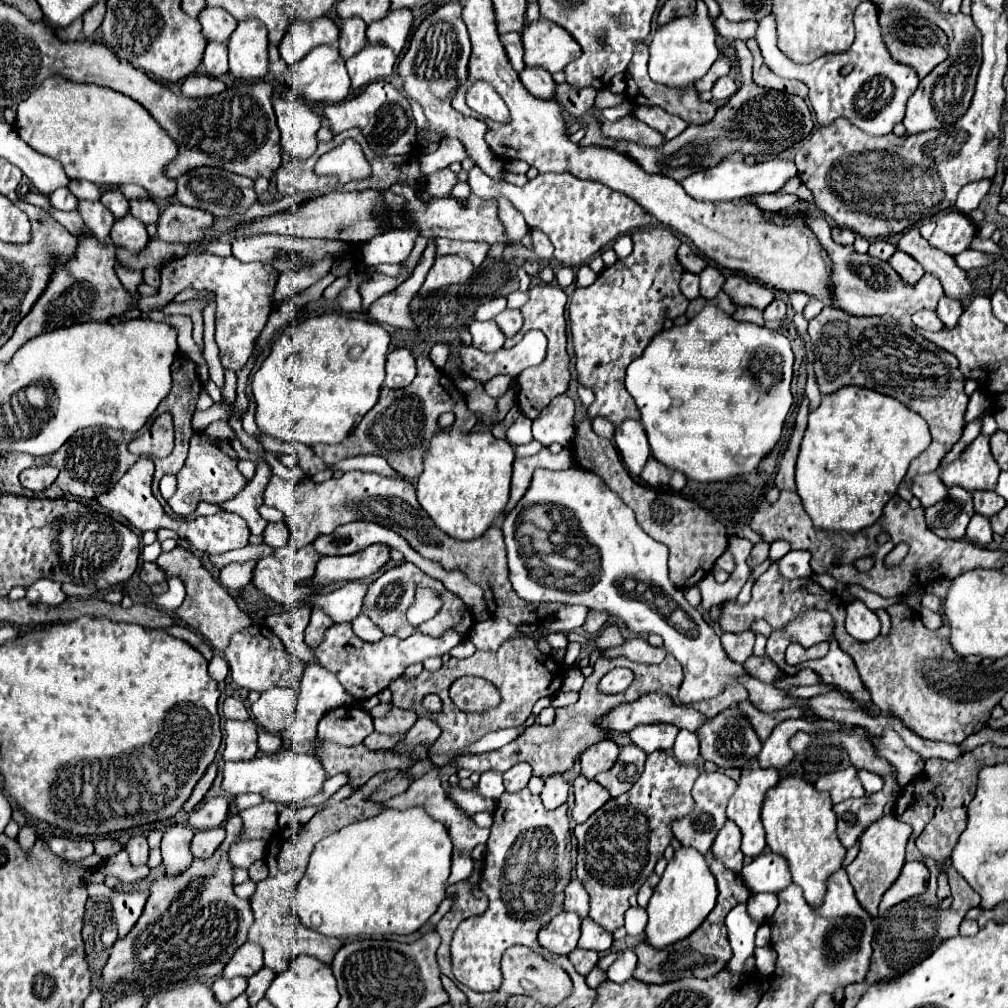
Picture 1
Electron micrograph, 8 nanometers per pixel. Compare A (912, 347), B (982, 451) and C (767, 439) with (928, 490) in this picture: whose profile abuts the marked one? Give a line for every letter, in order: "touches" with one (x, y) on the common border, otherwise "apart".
A: touches (923, 473)
B: touches (942, 480)
C: apart

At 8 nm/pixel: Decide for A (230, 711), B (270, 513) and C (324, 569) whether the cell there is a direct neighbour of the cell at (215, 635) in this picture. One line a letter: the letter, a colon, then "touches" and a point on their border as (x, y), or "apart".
A: apart
B: apart
C: apart

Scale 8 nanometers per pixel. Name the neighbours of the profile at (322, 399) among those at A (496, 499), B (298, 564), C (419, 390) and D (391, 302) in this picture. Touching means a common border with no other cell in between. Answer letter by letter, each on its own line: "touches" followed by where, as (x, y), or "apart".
A: apart
B: apart
C: touches (376, 403)
D: touches (374, 321)

